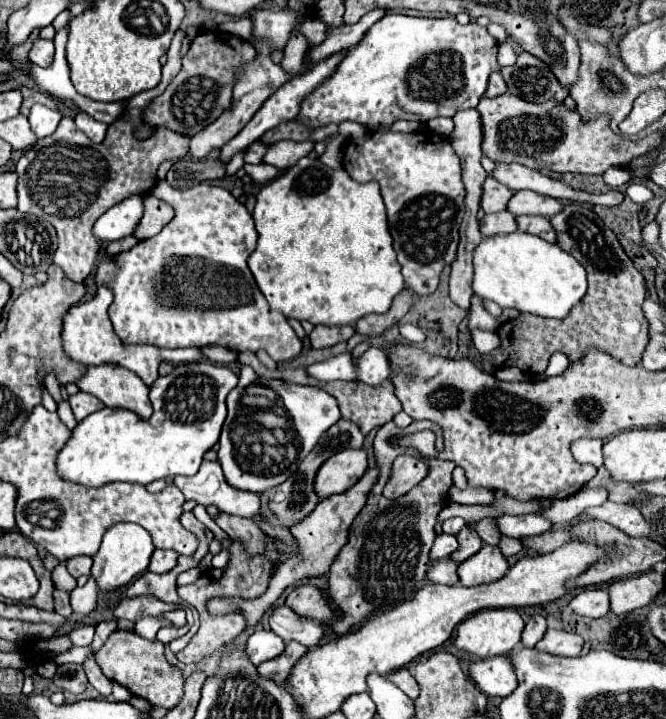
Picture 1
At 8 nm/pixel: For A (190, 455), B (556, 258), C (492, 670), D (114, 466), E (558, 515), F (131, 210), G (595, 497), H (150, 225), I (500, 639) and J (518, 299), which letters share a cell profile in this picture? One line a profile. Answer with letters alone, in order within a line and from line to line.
A D
B J
C
E G
F
H
I

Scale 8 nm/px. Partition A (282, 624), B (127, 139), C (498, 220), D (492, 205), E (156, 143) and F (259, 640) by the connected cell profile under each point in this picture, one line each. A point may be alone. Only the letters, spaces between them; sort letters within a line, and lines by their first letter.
A
B E
C
D
F

